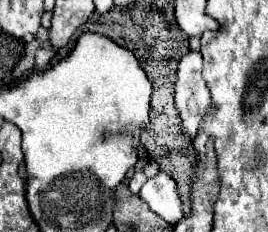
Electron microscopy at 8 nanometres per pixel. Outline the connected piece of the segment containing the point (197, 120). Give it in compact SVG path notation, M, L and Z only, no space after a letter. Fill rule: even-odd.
M196 51L186 53L178 65L176 81L176 109L180 111L182 135L192 143L200 131L200 125L210 111L210 91L200 75L202 55Z

